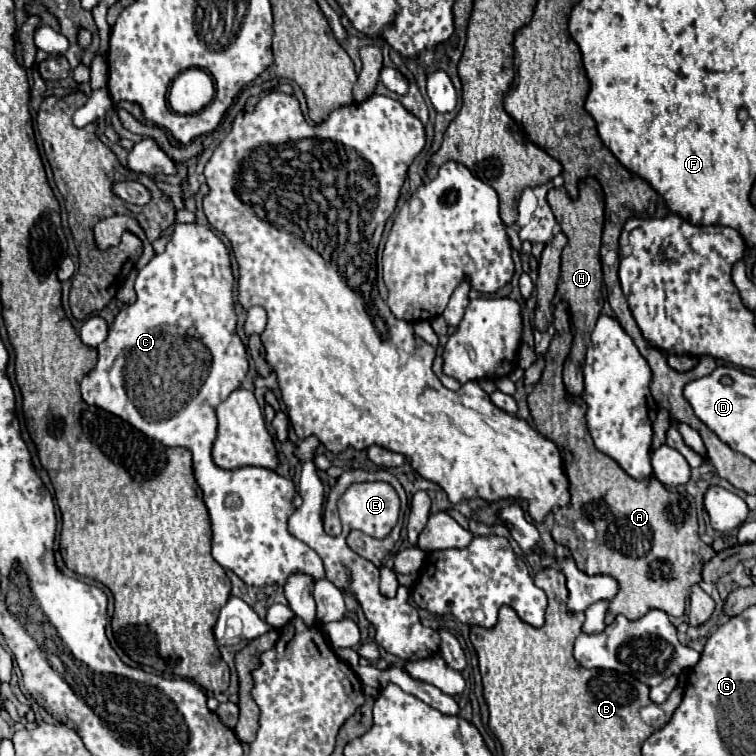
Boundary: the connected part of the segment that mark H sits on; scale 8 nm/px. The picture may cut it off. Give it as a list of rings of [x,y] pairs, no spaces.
[[[585,178],[579,182],[579,198],[571,200],[565,190],[553,188],[547,194],[547,202],[561,226],[561,230],[567,236],[567,246],[563,248],[563,258],[561,258],[561,282],[559,290],[553,299],[553,306],[562,300],[569,304],[571,310],[571,320],[575,326],[575,338],[573,338],[573,348],[569,354],[569,360],[577,366],[565,366],[563,368],[563,382],[565,388],[571,396],[581,396],[583,394],[583,374],[581,374],[581,364],[585,358],[585,350],[589,346],[589,336],[591,330],[599,318],[599,312],[603,308],[603,273],[600,258],[600,248],[602,232],[604,227],[605,196],[595,178]]]

